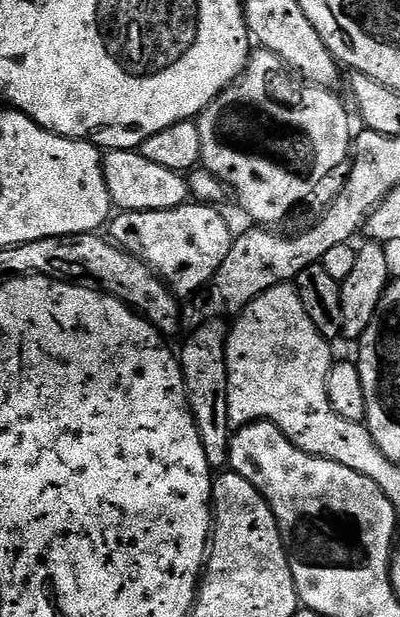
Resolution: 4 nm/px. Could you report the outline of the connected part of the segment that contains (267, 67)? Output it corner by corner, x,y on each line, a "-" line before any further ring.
257,47
249,54
249,61
245,65
240,77
221,92
212,103
201,112
201,116
196,118
199,127
199,140
203,143
201,152
201,165
207,171
211,171
216,177
221,178
230,190
237,192
237,197
241,200
241,205
254,217
254,222
261,223
265,217
265,205
282,205
289,209
292,205
297,205
300,201
305,201
337,168
344,166
351,157
351,132
349,133
349,113
345,110
343,102
337,98
336,92
328,89
320,89
318,85
311,85
307,81
302,81
292,69
288,69
271,51

